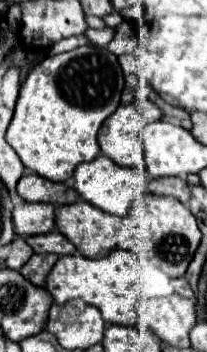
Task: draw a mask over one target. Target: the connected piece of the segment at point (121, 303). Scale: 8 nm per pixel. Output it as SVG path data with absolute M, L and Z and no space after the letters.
M116 249L108 257L102 257L102 259L66 255L66 257L60 257L56 265L52 267L46 279L46 289L52 295L56 305L62 305L72 299L82 299L88 305L94 305L96 309L100 309L102 319L106 323L132 325L132 327L136 325L138 329L150 331L148 307L156 299L180 295L174 291L174 285L172 285L172 279L180 279L180 277L168 277L166 273L158 269L159 265L162 267L162 261L158 257L138 259L130 251L122 251L122 249Z

